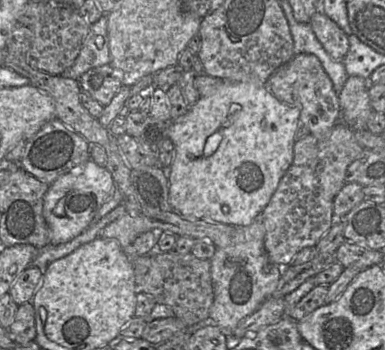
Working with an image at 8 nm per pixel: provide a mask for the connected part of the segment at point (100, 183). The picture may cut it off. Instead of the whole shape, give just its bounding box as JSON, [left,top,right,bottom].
[43,158,115,244]

